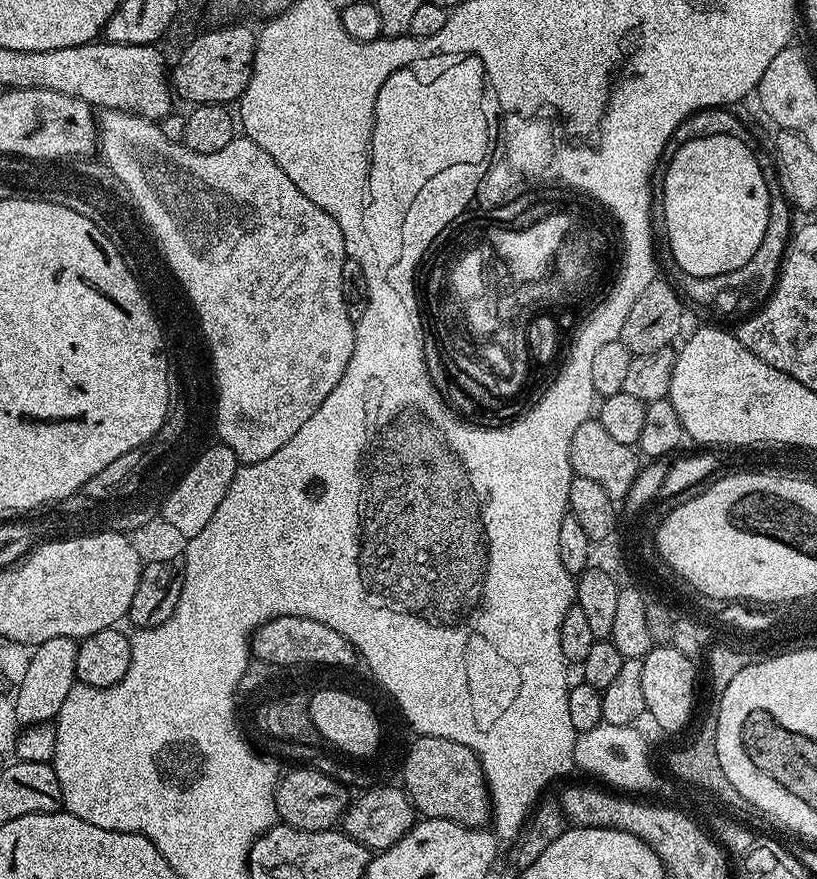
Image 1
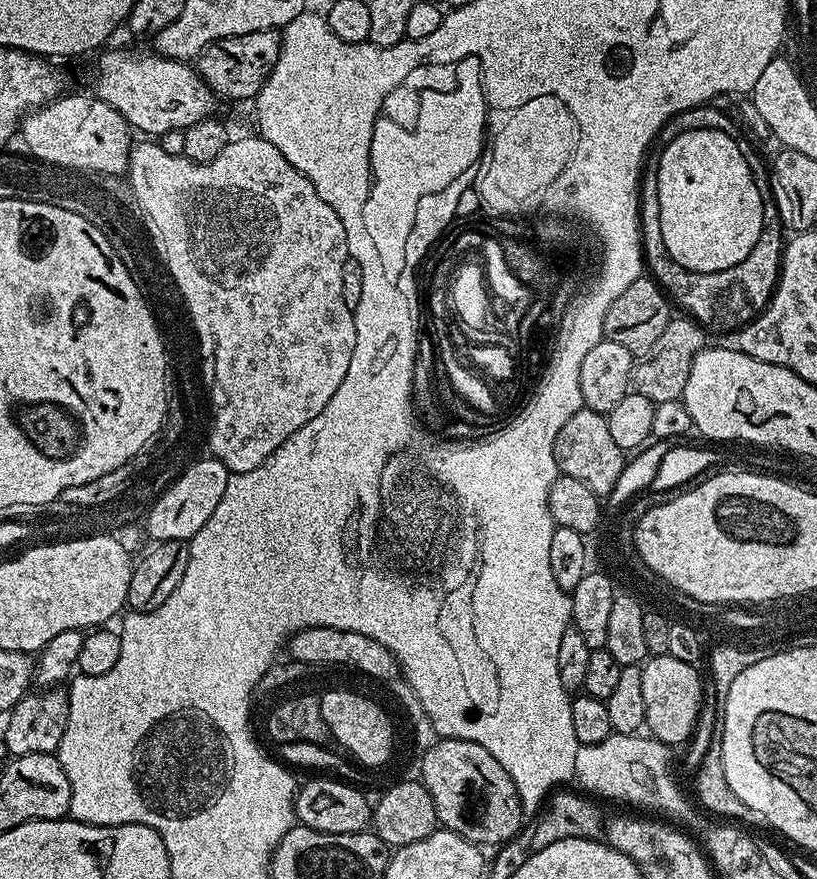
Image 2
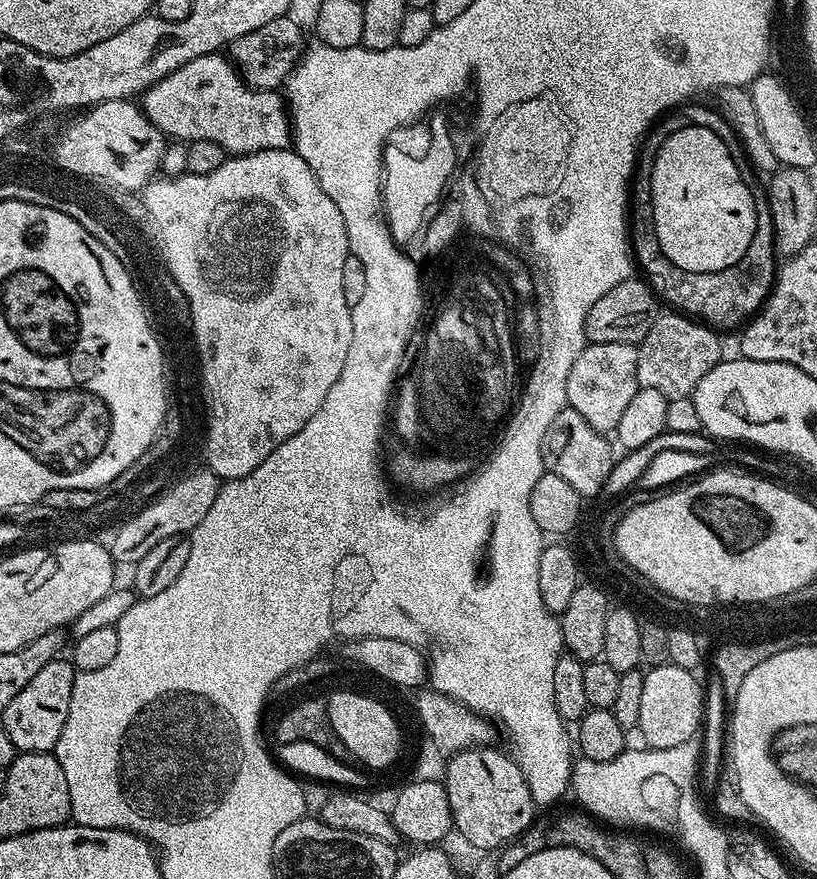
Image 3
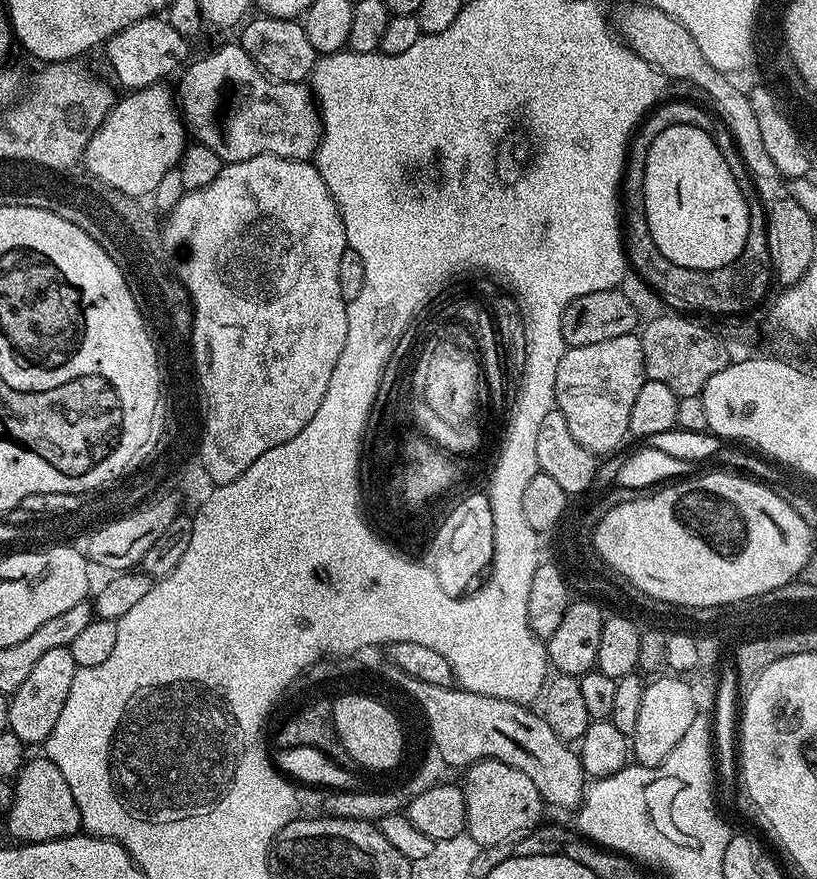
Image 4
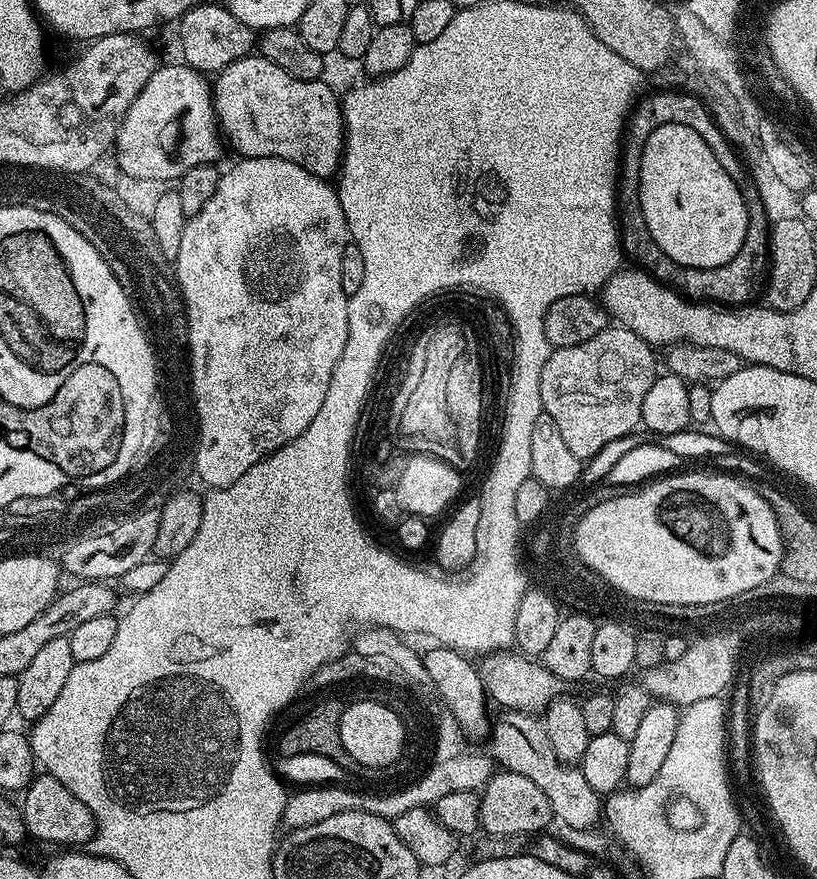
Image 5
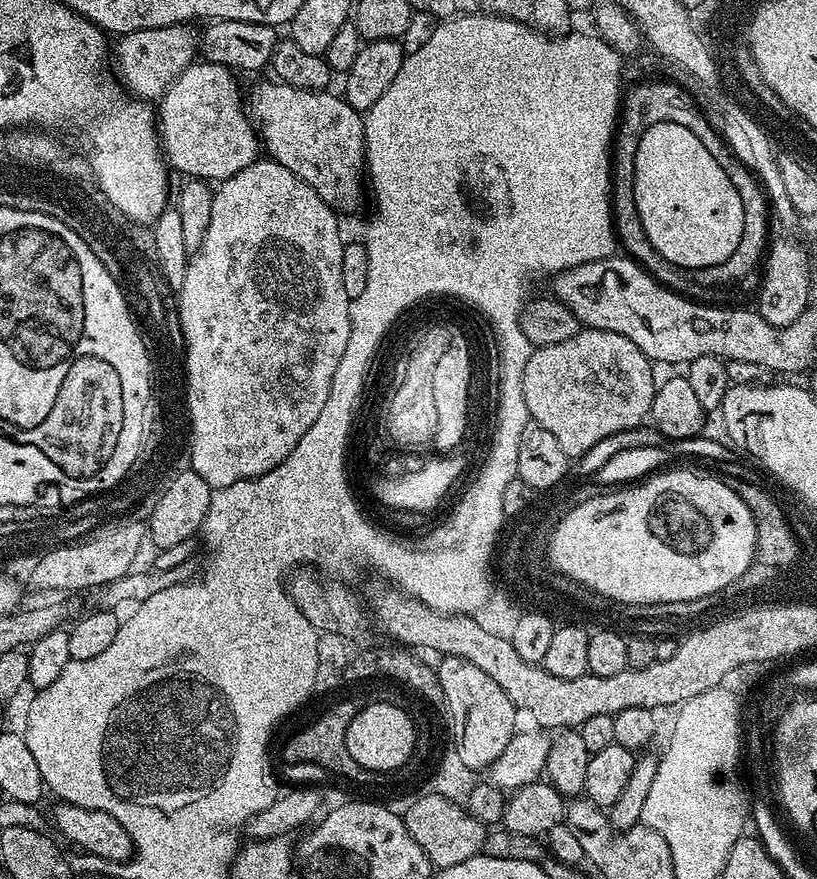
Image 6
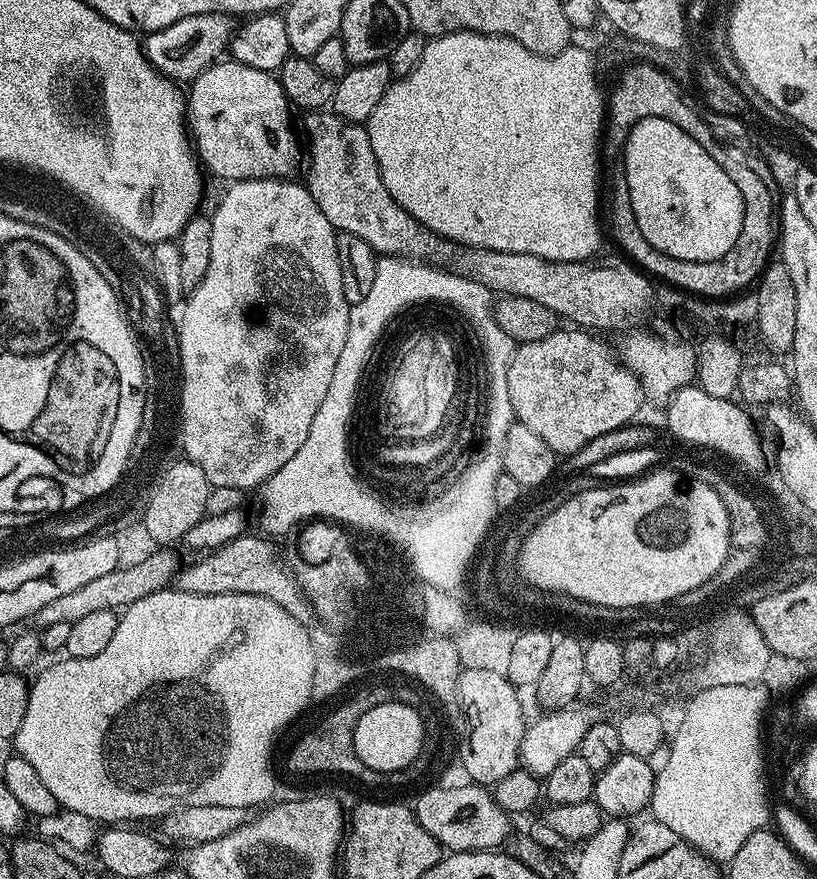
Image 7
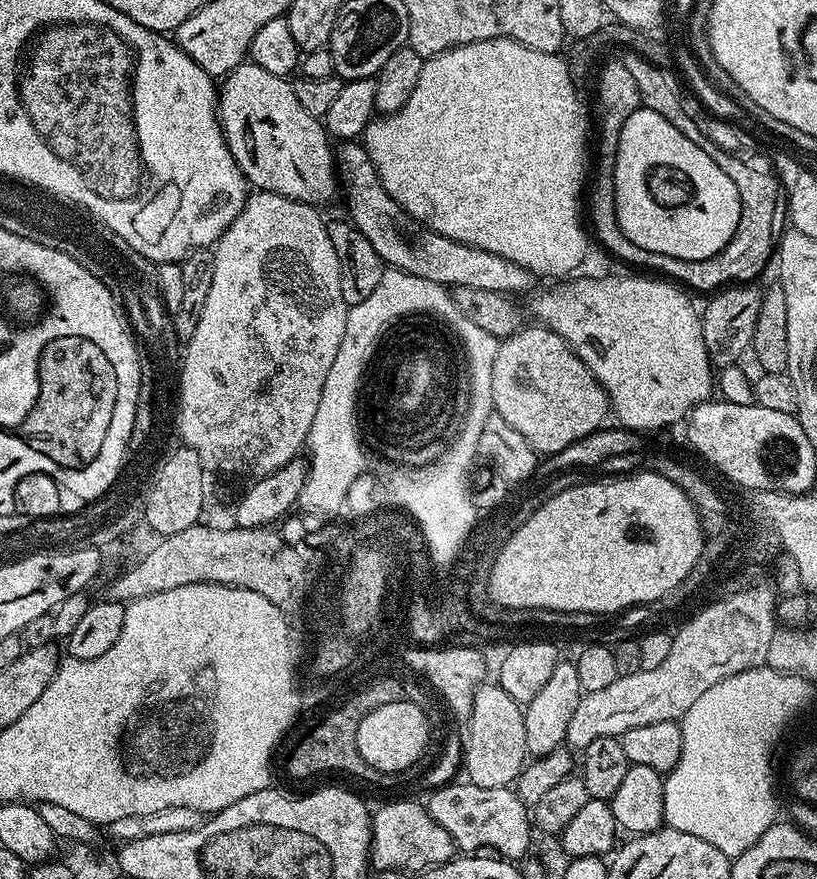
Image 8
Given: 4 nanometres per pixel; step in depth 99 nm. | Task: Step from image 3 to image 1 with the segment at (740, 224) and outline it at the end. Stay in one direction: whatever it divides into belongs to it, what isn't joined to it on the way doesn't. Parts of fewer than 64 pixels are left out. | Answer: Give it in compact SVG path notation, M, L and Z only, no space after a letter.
M709 136L707 138L693 138L683 144L678 151L672 155L672 161L668 164L666 178L664 179L664 190L662 193L662 207L664 209L663 235L670 242L670 250L674 254L674 262L686 274L691 276L725 276L750 262L762 246L762 238L766 234L766 226L770 218L770 190L766 190L766 178L762 174L762 166L758 166L758 155L747 144L747 139L733 138L730 136Z

